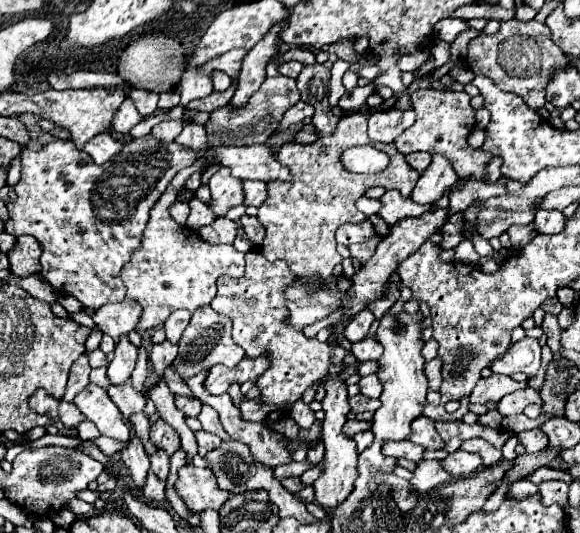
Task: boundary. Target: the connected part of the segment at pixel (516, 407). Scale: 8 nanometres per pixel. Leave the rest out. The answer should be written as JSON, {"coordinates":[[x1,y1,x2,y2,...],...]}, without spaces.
{"coordinates":[[531,387,522,390,522,392,504,396,498,403,498,412,503,416,514,416,523,413,531,403,542,405,543,401,540,399,539,393]]}

